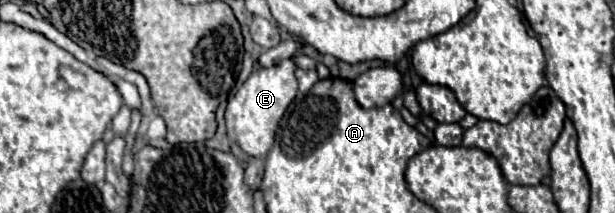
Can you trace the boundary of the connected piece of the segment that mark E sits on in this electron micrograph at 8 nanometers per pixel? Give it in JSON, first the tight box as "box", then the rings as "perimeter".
{"box":[225,58,297,158],"perimeter":[[[287,58],[271,68],[263,68],[253,72],[247,82],[229,98],[225,120],[229,134],[237,140],[237,144],[249,154],[257,158],[265,158],[265,154],[273,146],[273,136],[283,118],[287,106],[293,102],[297,94],[297,78],[295,78],[295,60]]]}

